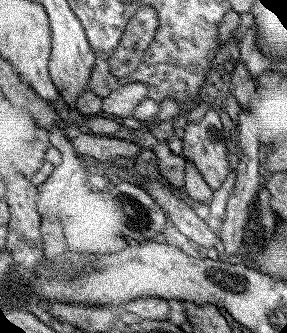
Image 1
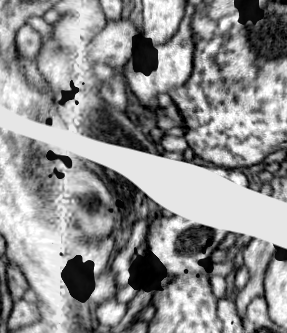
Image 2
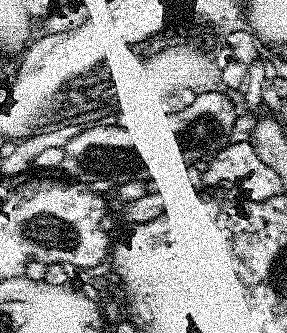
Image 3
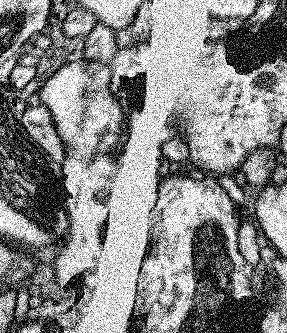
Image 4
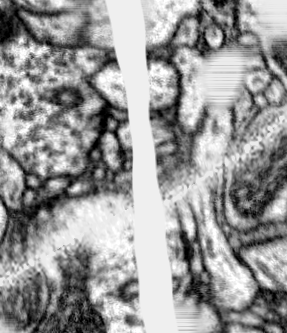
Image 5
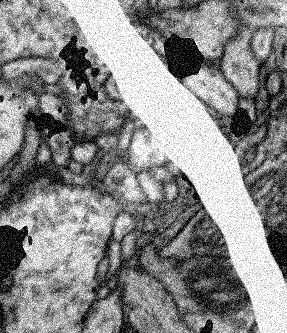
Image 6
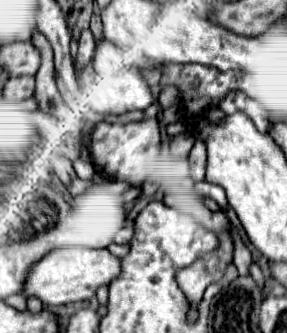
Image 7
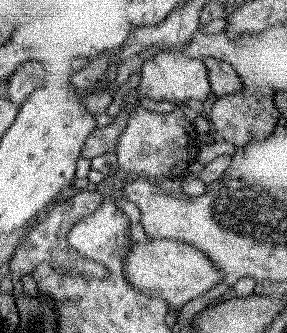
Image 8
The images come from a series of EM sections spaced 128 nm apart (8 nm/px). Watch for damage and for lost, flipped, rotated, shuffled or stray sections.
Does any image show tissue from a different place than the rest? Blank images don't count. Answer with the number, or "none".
none

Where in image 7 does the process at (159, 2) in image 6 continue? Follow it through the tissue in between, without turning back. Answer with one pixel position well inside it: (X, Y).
(251, 18)

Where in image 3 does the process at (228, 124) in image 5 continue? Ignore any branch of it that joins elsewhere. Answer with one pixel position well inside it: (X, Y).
(184, 97)

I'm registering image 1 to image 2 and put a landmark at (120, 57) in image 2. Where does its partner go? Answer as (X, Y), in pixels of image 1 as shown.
(43, 125)

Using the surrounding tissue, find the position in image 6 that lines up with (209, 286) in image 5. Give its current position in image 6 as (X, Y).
(103, 297)

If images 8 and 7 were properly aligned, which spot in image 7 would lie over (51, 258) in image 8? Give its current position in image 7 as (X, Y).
(223, 265)

